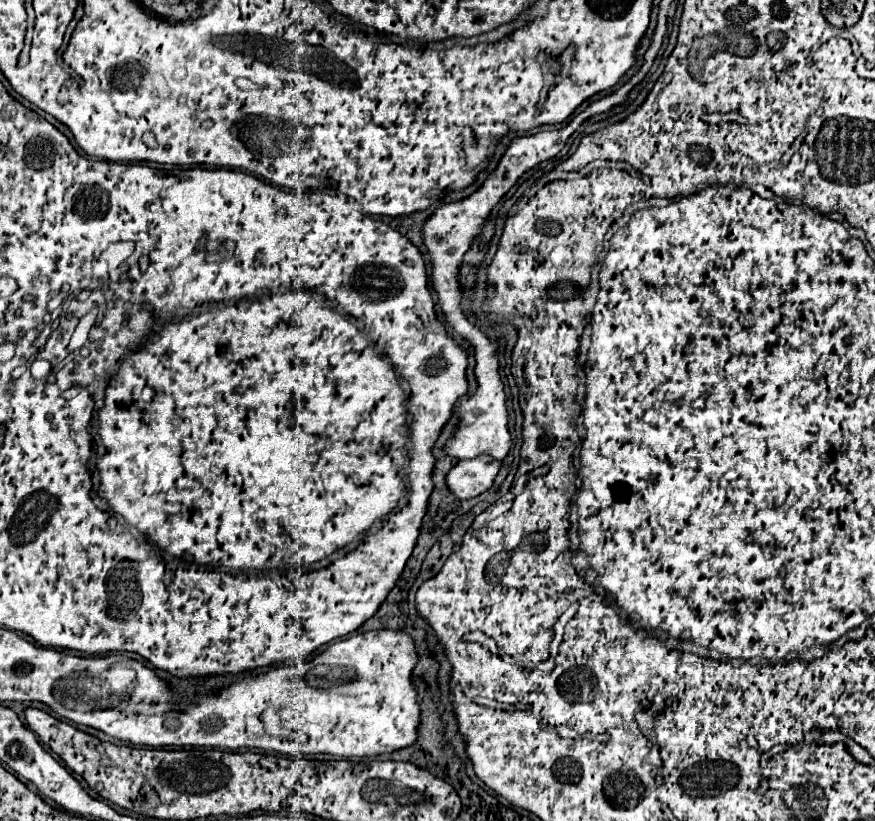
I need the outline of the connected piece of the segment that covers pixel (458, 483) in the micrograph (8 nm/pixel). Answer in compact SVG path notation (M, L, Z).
M480 454L472 460L460 460L446 476L448 488L460 500L474 498L494 484L500 466L502 462L490 454Z

